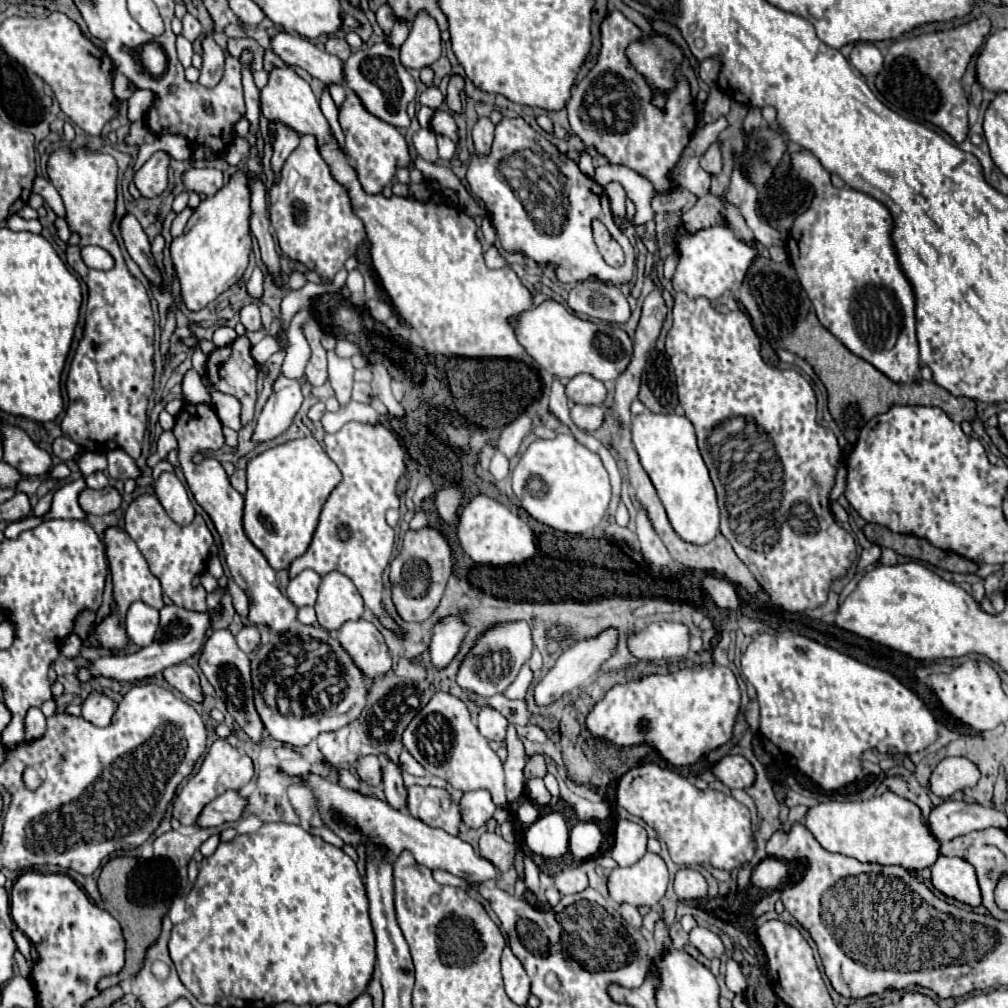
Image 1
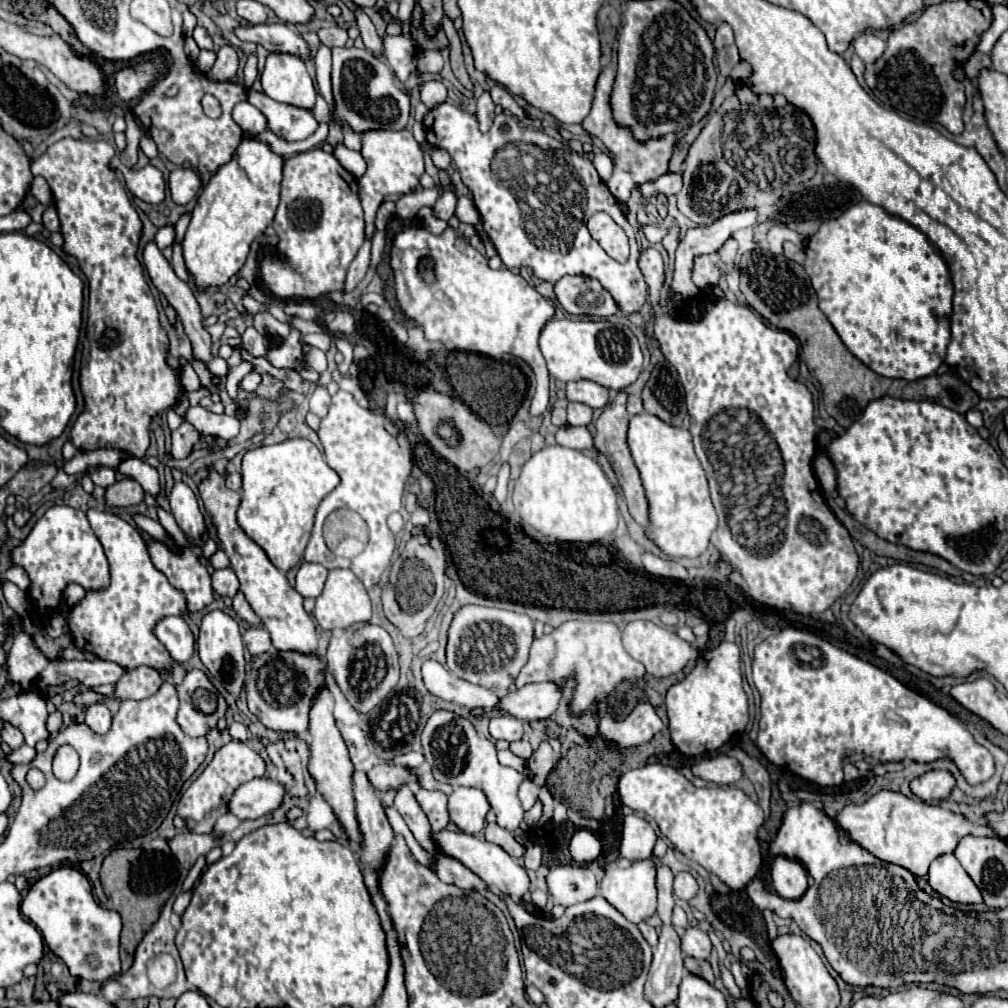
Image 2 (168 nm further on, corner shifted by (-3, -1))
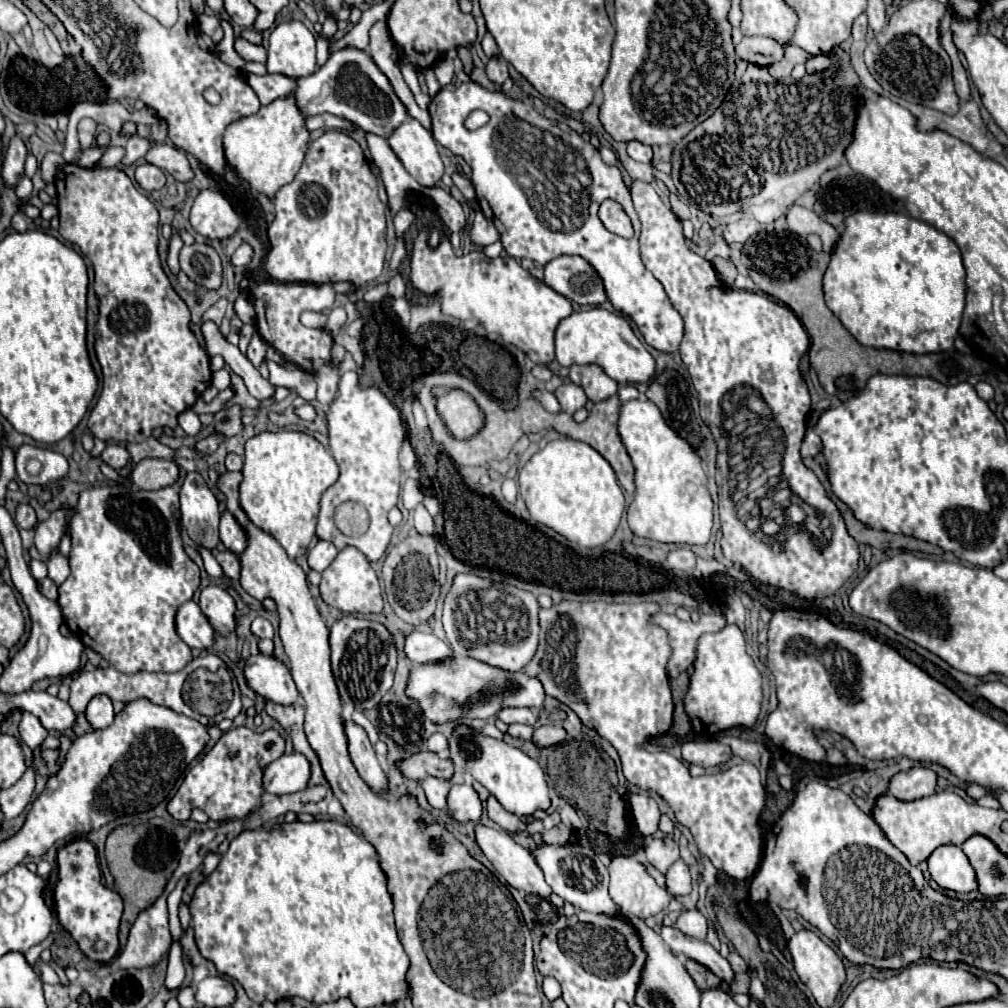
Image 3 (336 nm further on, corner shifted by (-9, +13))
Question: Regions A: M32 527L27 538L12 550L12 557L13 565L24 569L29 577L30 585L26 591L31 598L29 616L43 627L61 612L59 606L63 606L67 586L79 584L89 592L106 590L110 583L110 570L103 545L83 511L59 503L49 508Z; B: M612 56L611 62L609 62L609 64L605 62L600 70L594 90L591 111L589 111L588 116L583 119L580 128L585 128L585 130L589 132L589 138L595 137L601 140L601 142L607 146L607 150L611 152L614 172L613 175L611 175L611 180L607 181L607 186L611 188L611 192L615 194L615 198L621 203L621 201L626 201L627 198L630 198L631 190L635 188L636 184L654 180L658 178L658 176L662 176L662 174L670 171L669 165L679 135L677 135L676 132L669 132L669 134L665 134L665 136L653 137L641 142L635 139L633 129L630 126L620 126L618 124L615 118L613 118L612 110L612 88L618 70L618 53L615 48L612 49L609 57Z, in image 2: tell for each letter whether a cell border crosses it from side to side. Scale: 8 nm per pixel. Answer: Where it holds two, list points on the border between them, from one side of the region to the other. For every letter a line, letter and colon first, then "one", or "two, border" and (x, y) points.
A: one
B: one

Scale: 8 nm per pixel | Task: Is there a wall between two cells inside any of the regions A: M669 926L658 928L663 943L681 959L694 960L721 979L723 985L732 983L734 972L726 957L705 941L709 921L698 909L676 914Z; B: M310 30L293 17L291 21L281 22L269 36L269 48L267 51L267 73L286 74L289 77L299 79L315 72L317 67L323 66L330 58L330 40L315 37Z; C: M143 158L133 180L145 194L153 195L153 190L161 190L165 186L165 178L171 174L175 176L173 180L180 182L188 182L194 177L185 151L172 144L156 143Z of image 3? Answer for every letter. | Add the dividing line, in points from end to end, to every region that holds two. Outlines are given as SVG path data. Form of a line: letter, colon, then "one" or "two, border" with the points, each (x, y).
A: two, border (671, 923), (684, 933), (704, 940)
B: two, border (316, 38), (315, 64), (317, 66)
C: two, border (143, 161), (146, 160), (159, 167), (167, 176)

